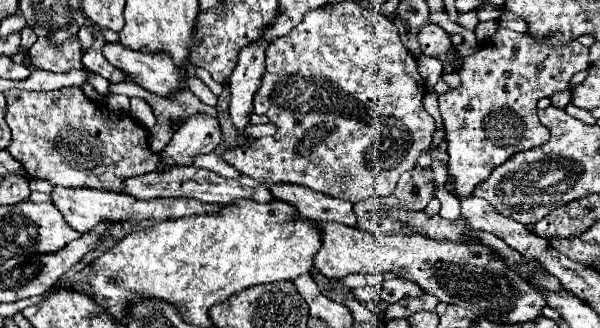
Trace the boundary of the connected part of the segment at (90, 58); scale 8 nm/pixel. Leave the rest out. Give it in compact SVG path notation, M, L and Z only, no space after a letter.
M99 42L93 44L93 48L87 54L83 54L81 62L83 62L85 68L89 68L91 72L107 78L109 82L123 82L123 78L125 78L123 72L119 72L115 66L111 66L109 60L101 54L101 44Z

